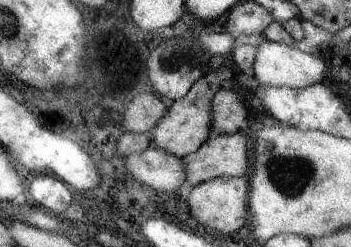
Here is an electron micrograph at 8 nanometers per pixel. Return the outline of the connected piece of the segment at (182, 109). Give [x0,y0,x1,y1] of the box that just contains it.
[151,78,214,158]

